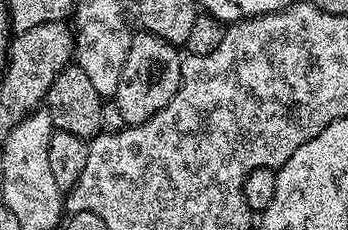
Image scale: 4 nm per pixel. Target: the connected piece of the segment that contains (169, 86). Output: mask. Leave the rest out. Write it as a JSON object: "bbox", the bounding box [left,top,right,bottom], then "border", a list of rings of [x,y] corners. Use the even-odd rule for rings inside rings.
{"bbox":[112,30,181,126],"border":[[[140,30],[133,33],[131,46],[122,68],[120,84],[112,99],[120,106],[120,114],[124,114],[127,126],[148,122],[157,111],[162,110],[172,101],[180,86],[181,53],[179,49],[151,32]]]}

